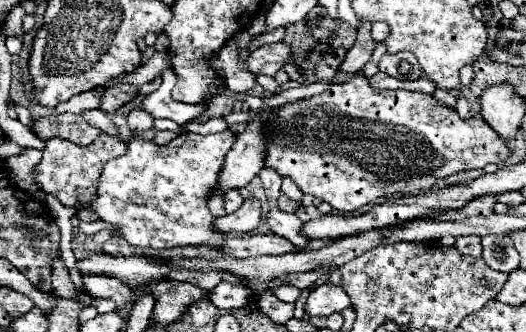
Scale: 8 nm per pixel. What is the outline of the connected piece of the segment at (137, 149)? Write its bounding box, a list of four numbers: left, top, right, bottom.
[90,130,294,258]

